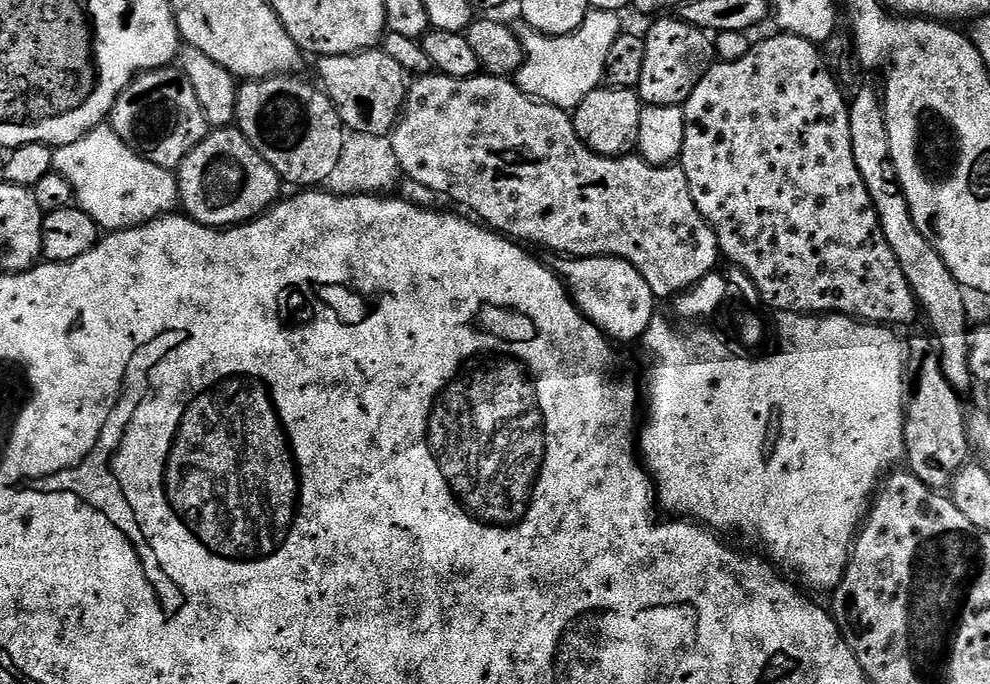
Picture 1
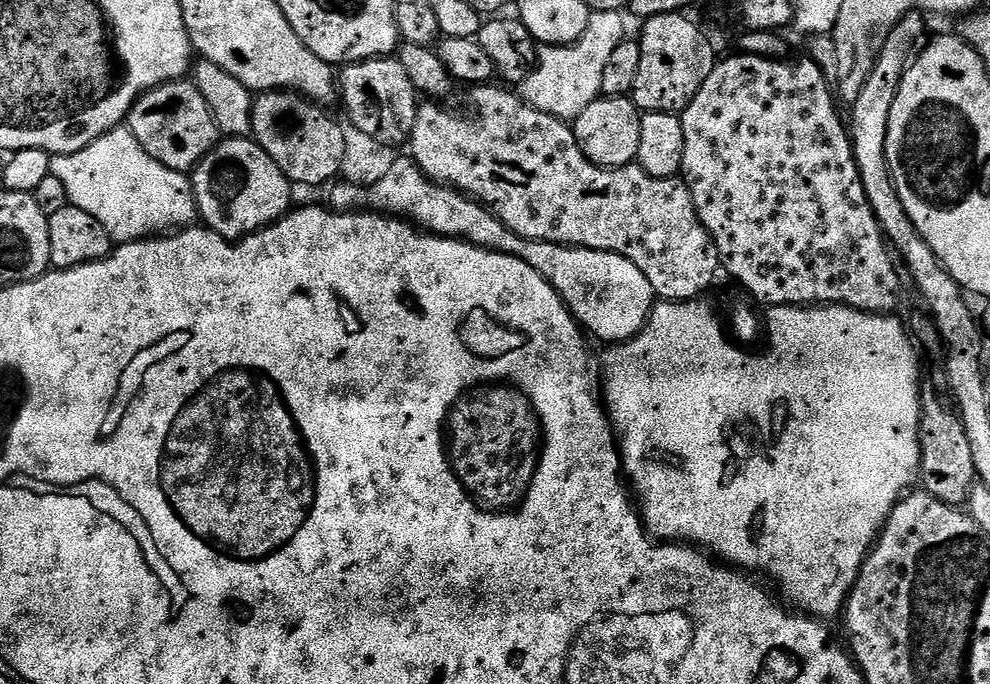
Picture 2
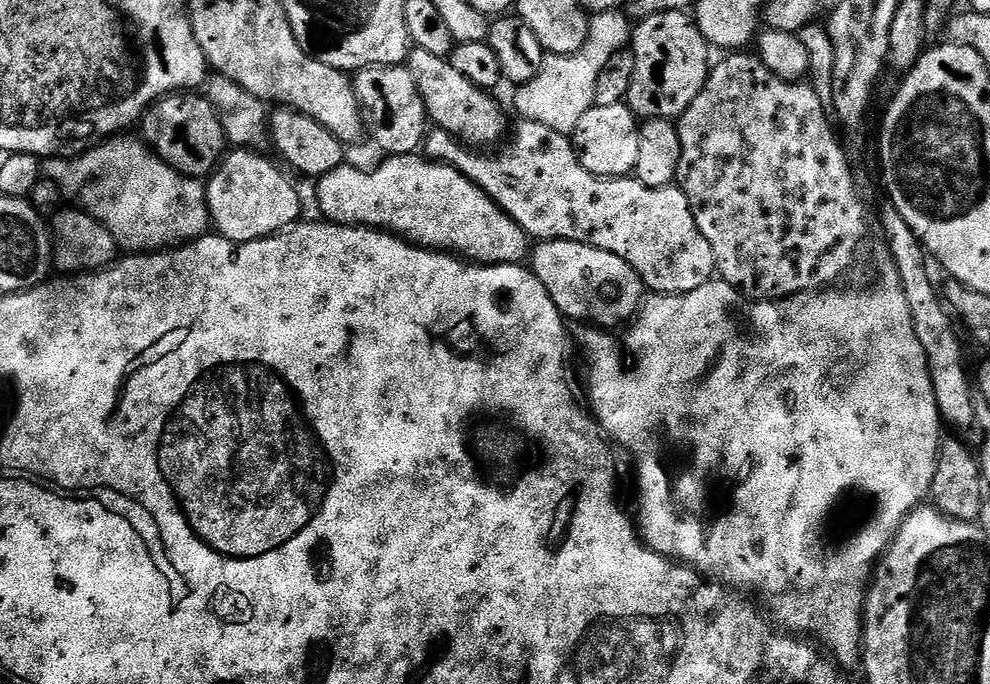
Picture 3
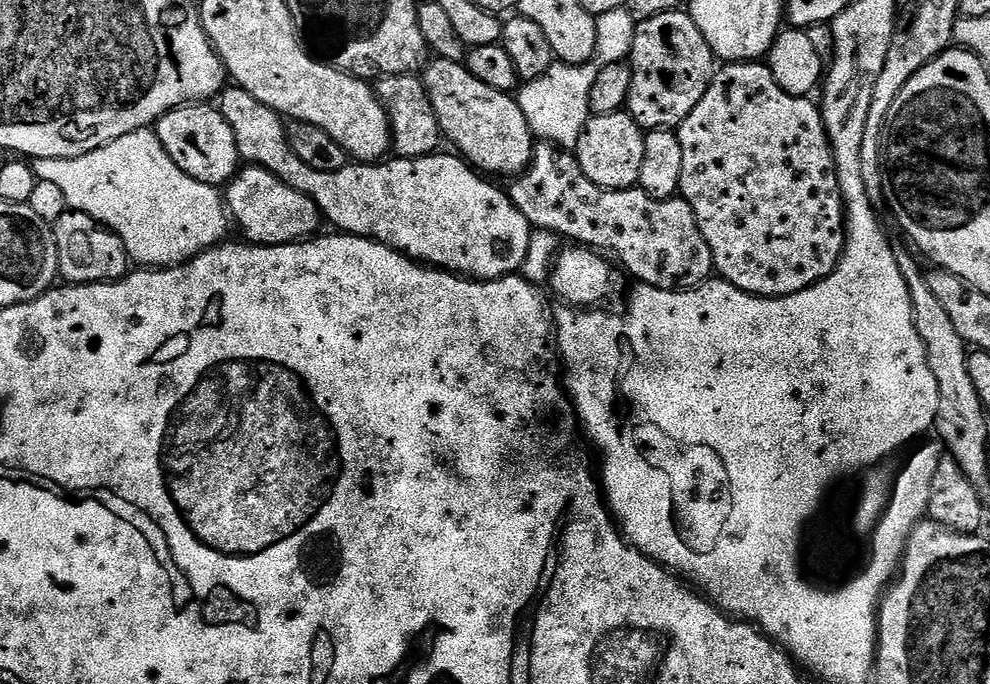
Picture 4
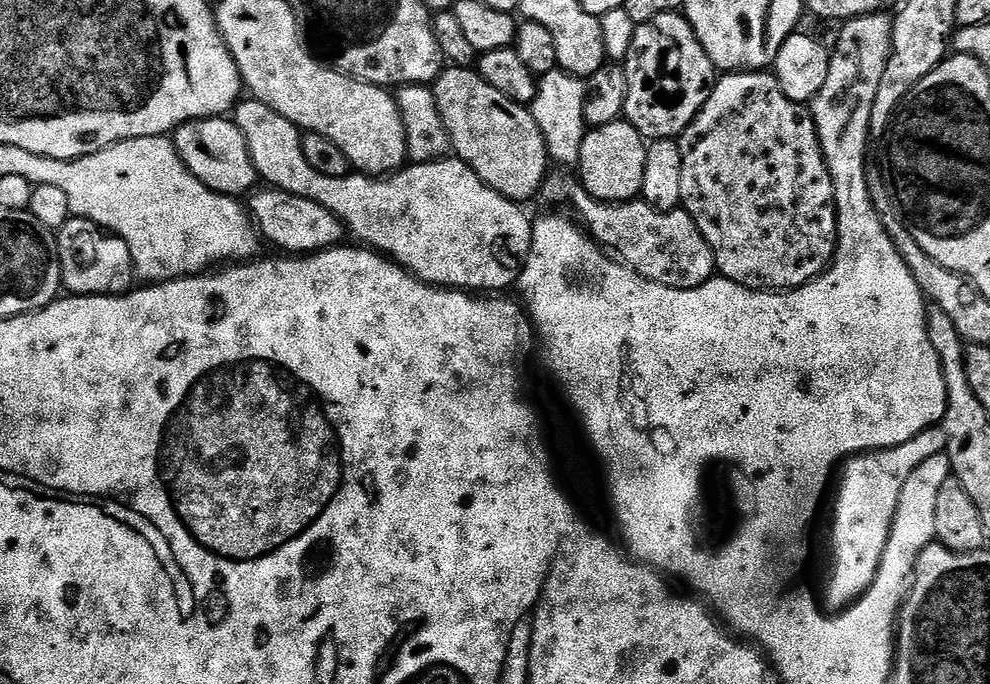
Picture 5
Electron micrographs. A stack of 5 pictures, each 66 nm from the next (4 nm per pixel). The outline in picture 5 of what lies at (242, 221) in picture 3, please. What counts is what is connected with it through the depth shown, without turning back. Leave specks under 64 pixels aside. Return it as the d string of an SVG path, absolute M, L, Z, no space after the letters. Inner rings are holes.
M264 186L253 191L247 201L246 211L261 237L267 243L269 240L274 247L281 248L279 251L284 254L307 256L345 243L344 224L334 214L330 214L326 206L318 206L318 202L310 202L310 198L298 198L298 194L283 192L281 188Z

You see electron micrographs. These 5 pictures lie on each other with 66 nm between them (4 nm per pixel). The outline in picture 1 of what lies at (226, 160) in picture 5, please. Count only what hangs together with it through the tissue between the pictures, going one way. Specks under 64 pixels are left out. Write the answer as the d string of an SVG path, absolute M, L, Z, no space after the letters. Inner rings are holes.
M176 66L155 68L135 76L114 102L110 127L141 156L169 170L179 169L186 154L201 144L210 131L190 78Z

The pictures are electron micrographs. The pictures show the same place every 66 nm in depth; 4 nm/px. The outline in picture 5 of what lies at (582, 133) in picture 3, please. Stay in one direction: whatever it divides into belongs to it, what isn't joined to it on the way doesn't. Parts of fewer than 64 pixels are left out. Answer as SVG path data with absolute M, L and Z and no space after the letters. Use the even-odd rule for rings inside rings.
M623 118L606 126L588 128L580 147L578 179L595 200L607 204L625 204L640 196L642 177L646 174L647 153L648 144L640 131Z

